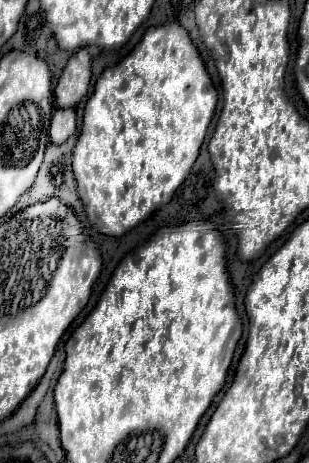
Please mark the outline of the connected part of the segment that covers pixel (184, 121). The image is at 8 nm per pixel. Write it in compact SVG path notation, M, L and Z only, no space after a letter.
M167 22L167 24L161 24L161 26L151 26L143 40L133 48L133 52L123 58L119 64L107 68L97 84L95 84L95 92L93 96L87 100L85 104L85 116L83 116L83 126L81 126L81 134L77 138L77 144L75 144L75 150L73 150L73 174L75 174L75 180L77 180L77 190L79 190L79 198L83 200L85 204L85 210L87 210L87 216L91 220L91 224L101 232L101 234L107 234L107 236L123 236L125 232L129 232L131 228L135 228L137 224L141 224L143 220L147 220L157 208L161 208L163 204L167 204L175 190L183 184L183 180L189 176L189 170L191 166L195 164L197 156L199 156L199 148L205 140L205 134L207 134L207 128L213 120L213 114L215 114L215 106L217 106L217 90L213 88L211 84L211 76L195 48L195 44L191 42L187 30L177 24L177 22Z

